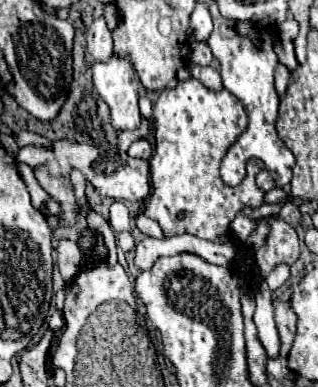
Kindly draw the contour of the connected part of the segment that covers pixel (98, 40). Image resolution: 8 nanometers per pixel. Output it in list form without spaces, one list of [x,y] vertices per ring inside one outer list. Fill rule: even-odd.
[[[103,17],[95,19],[91,23],[91,27],[87,29],[87,51],[93,57],[93,61],[105,61],[113,57],[113,39],[111,39],[111,31],[107,29],[107,23]]]

